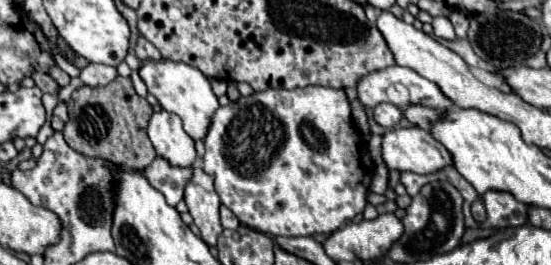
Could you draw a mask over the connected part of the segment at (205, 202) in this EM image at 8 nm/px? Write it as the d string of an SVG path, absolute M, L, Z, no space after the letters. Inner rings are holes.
M195 165L193 169L195 169L195 173L185 189L185 203L189 207L189 213L195 221L195 225L199 227L201 239L209 247L215 247L217 237L223 231L223 227L219 223L221 201L213 189L213 177L203 173L203 169L199 165Z

